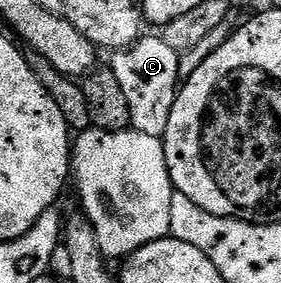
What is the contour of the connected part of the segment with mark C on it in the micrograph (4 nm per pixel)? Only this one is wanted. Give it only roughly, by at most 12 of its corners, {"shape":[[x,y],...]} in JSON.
{"shape":[[159,35],[114,52],[132,128],[164,138],[182,58]]}

